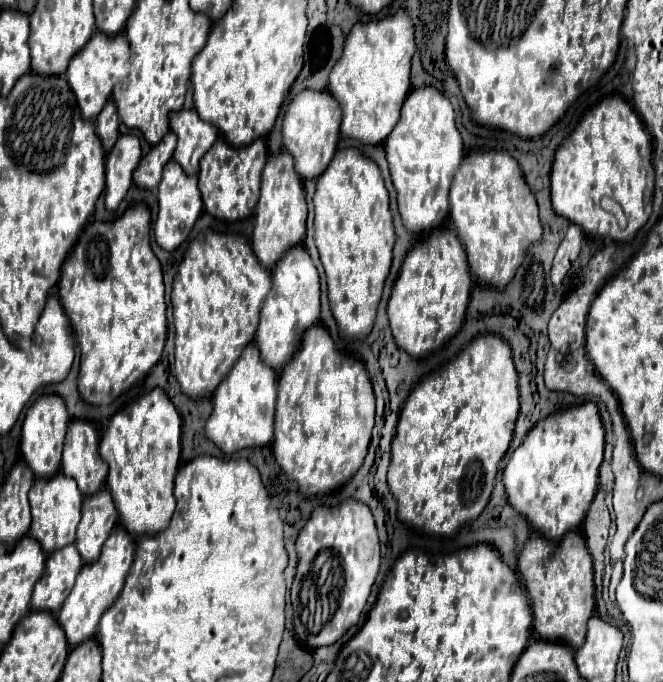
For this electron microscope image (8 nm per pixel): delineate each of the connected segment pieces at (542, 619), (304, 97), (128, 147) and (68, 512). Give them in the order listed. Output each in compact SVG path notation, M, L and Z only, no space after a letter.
M569 532L561 544L553 544L541 536L533 536L521 550L519 574L531 600L535 632L543 640L563 642L573 650L581 648L587 634L587 620L595 612L593 564L585 538L577 532Z
M307 90L293 98L283 116L283 148L295 158L295 170L303 180L319 178L335 156L339 142L341 108L329 92Z
M121 136L115 144L115 148L107 154L105 162L105 206L107 210L115 212L119 204L123 202L129 186L133 184L131 176L133 170L139 166L141 160L141 148L137 136Z
M61 472L55 474L51 480L35 480L29 492L29 504L33 514L33 524L29 534L41 544L41 548L51 554L75 542L75 530L81 516L83 498L79 496L79 488L75 488L75 480L67 480Z

